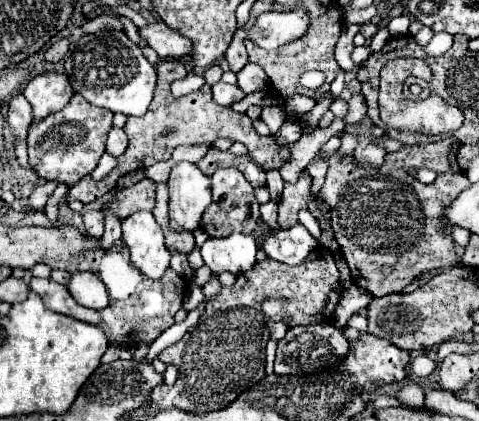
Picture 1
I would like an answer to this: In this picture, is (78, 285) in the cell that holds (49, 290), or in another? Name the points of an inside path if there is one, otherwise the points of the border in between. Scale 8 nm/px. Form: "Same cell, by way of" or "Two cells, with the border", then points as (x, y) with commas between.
Two cells, with the border (66, 285), (69, 293), (72, 294), (73, 299), (77, 300), (77, 303), (80, 303), (83, 307), (97, 310)

